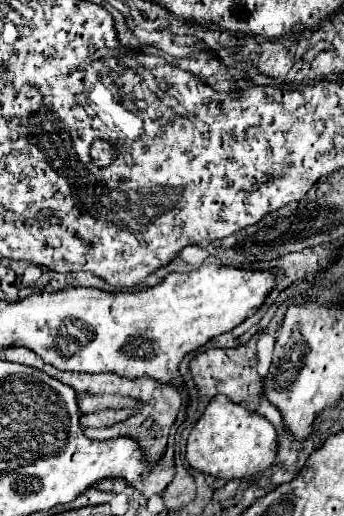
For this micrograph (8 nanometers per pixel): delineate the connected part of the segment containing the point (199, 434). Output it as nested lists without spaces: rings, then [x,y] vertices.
[[[216,395],[190,431],[186,459],[192,469],[208,473],[216,479],[230,481],[236,477],[250,477],[274,463],[278,455],[276,437],[276,429],[266,417],[248,411],[224,395]]]

